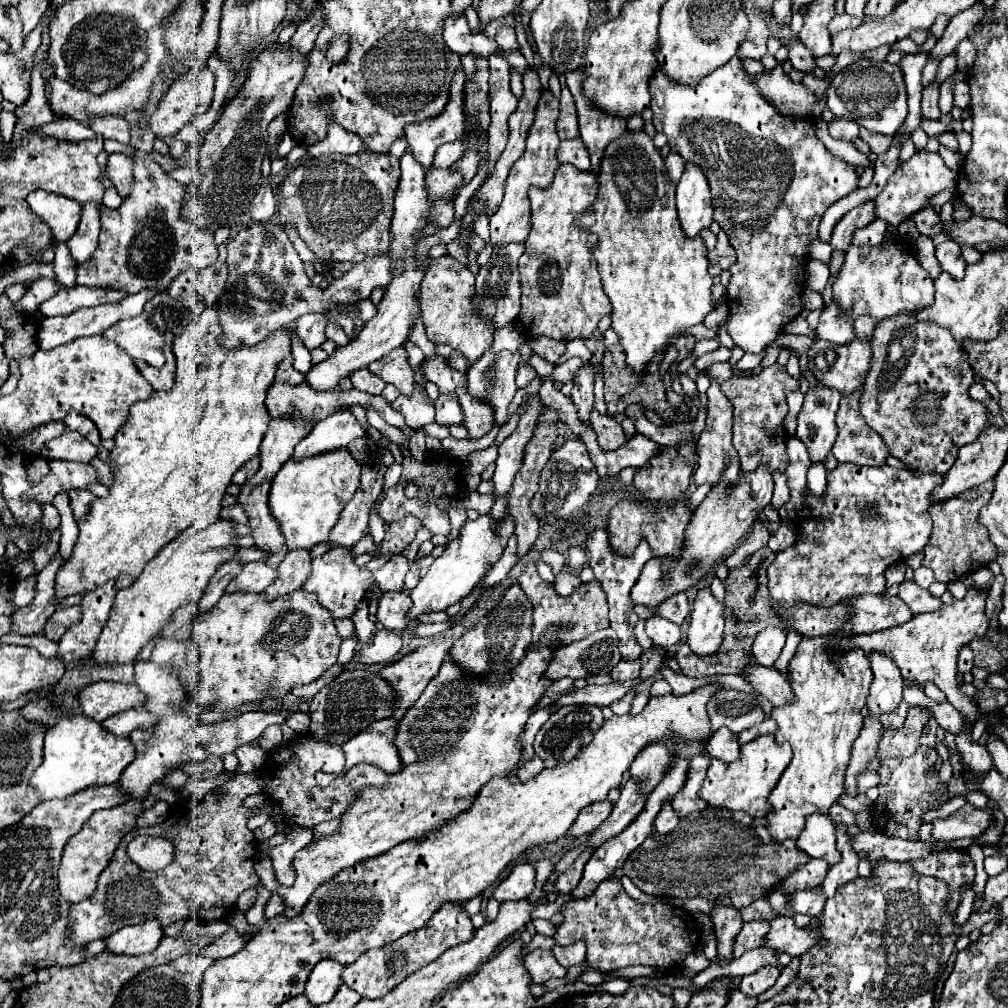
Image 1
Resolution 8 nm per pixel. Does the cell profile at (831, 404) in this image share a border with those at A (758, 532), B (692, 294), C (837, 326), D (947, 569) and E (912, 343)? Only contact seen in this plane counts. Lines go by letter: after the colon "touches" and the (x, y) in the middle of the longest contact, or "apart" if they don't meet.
A: apart
B: apart
C: apart
D: apart
E: apart

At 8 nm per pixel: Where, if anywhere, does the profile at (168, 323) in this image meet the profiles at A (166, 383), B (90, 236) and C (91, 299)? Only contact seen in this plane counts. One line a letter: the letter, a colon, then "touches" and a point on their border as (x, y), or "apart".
A: touches (149, 364)
B: apart
C: apart

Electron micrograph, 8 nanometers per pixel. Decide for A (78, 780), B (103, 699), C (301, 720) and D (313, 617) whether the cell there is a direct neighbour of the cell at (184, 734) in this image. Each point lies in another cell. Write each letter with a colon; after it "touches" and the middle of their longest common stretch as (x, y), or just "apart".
A: touches (127, 765)
B: touches (142, 691)
C: touches (288, 716)
D: touches (184, 689)

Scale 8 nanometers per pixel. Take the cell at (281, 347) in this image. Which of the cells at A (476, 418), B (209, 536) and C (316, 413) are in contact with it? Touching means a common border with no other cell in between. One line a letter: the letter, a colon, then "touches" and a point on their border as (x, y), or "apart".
A: apart
B: touches (163, 546)
C: touches (265, 399)

